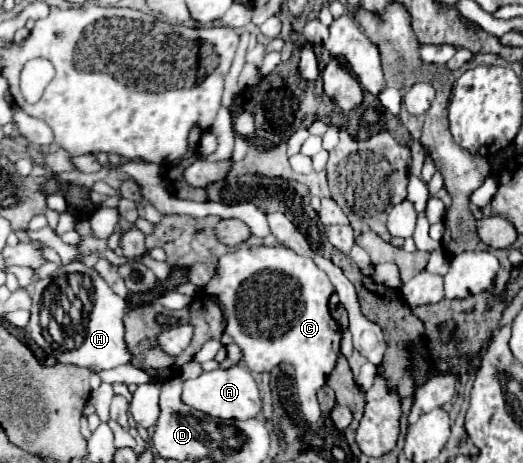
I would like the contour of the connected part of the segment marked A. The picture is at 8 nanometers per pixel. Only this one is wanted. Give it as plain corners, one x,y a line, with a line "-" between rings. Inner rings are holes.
238,364
228,370
218,368
212,372
202,372
198,378
186,380
182,400
200,412
206,412
212,418
250,420
262,412
262,398
260,398
258,384
256,384
254,376
250,374
250,370
244,366
238,366

